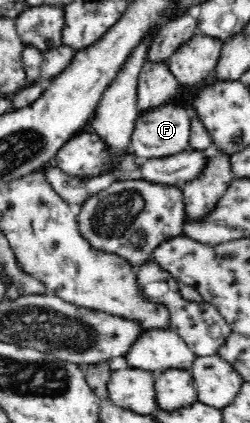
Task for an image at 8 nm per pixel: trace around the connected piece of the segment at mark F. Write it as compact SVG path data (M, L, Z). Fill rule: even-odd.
M173 101L158 108L142 110L137 118L132 133L132 150L140 158L164 158L176 152L184 152L188 148L191 134L191 118L186 104Z

